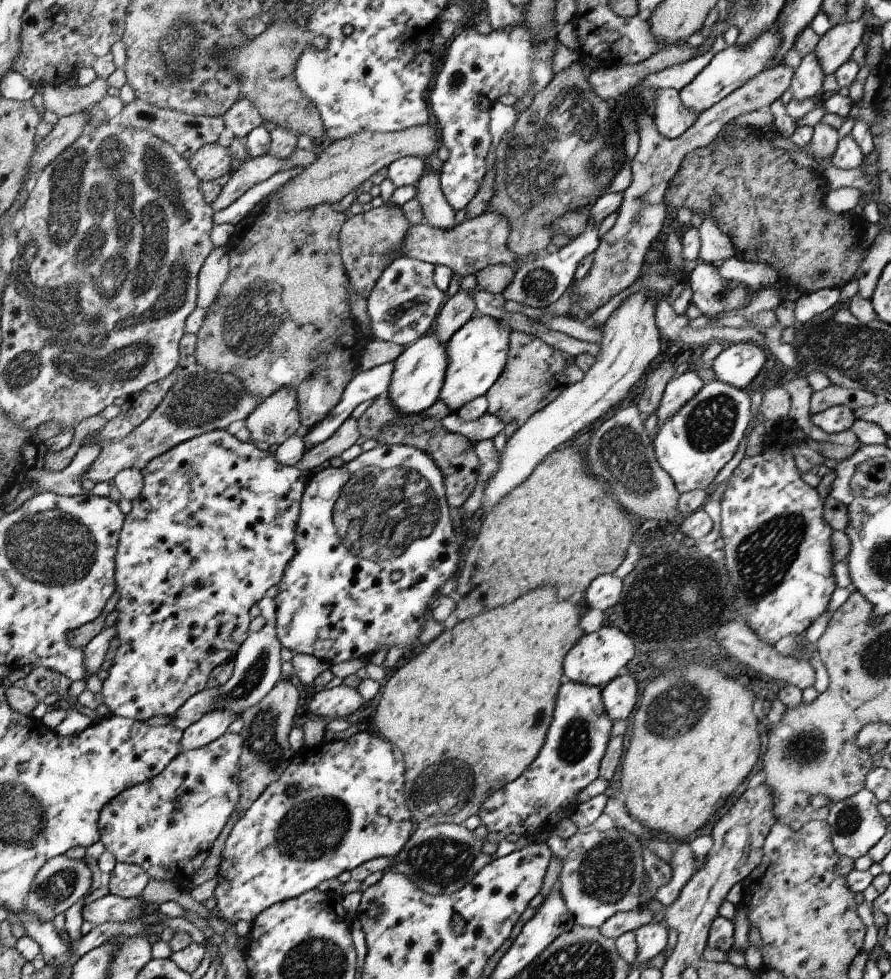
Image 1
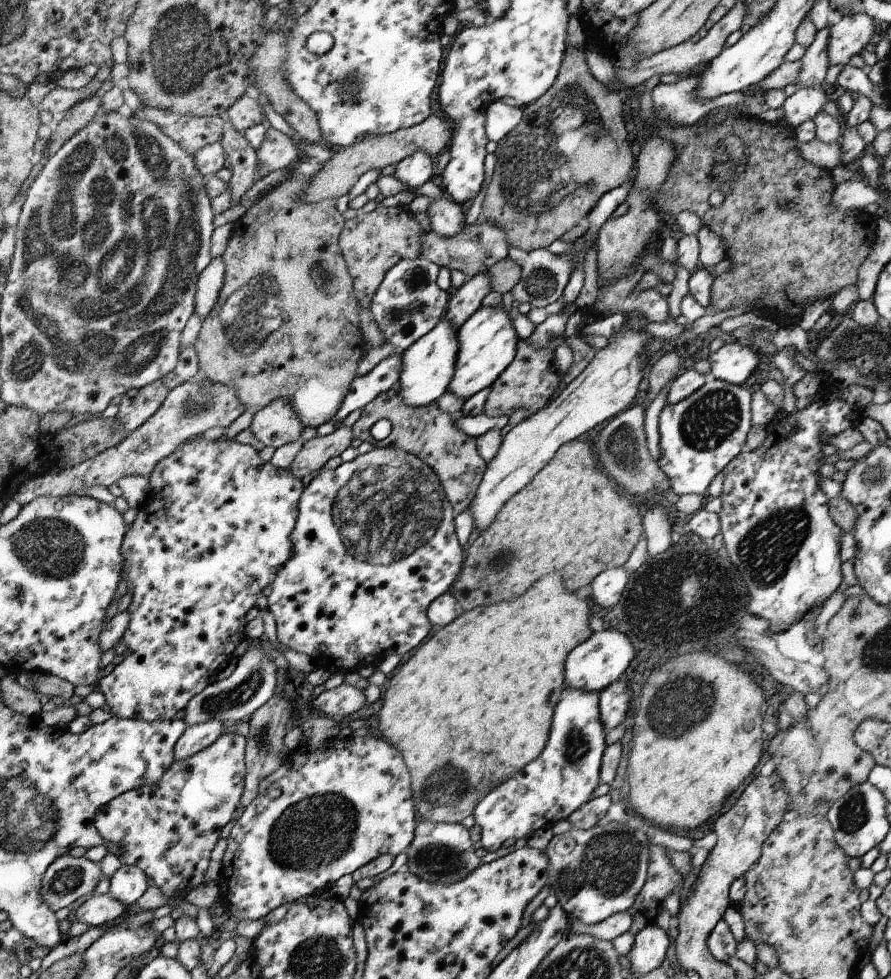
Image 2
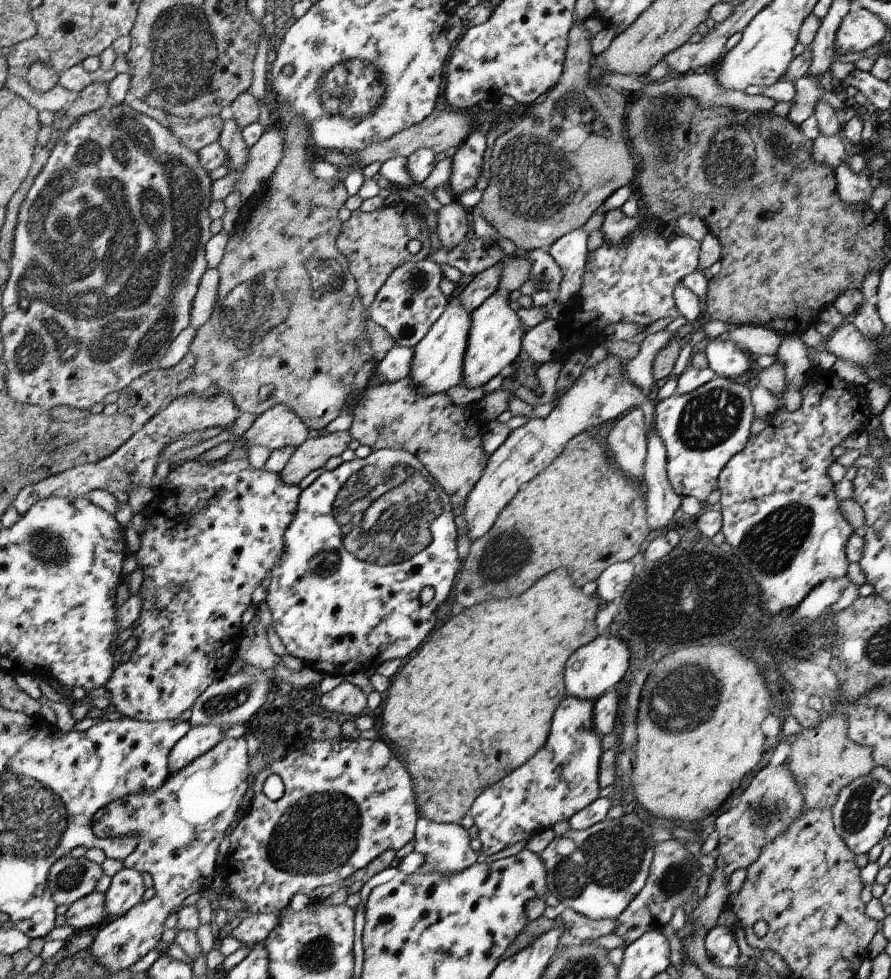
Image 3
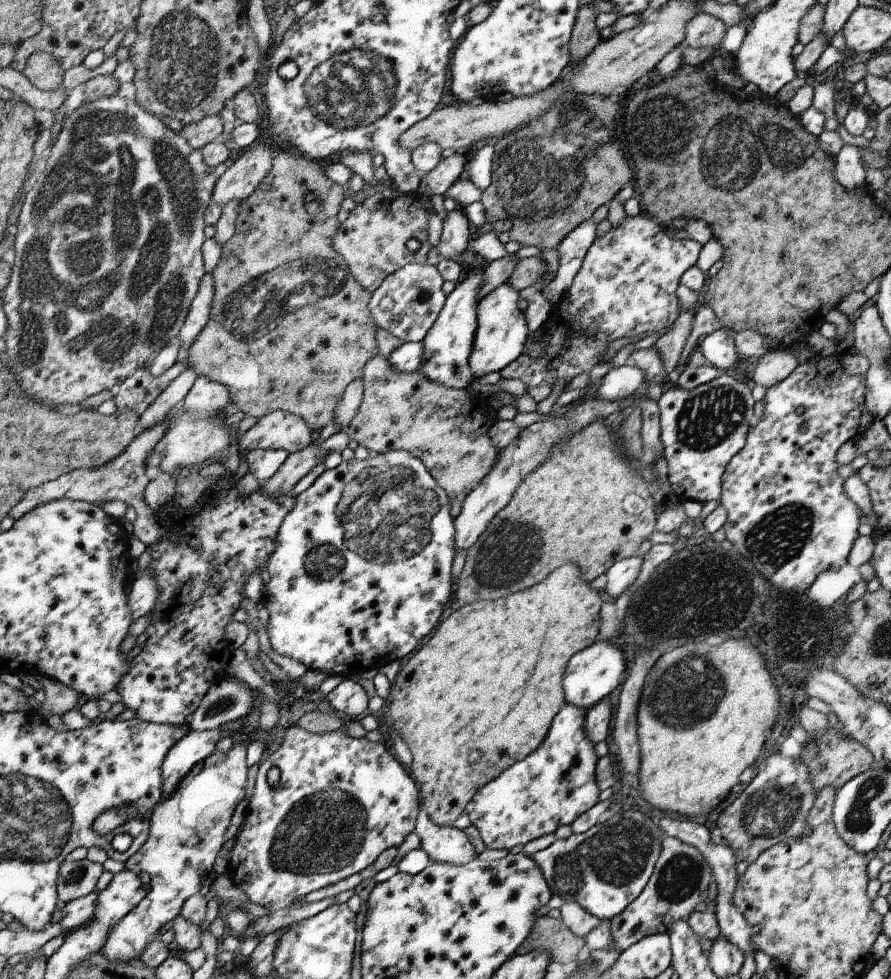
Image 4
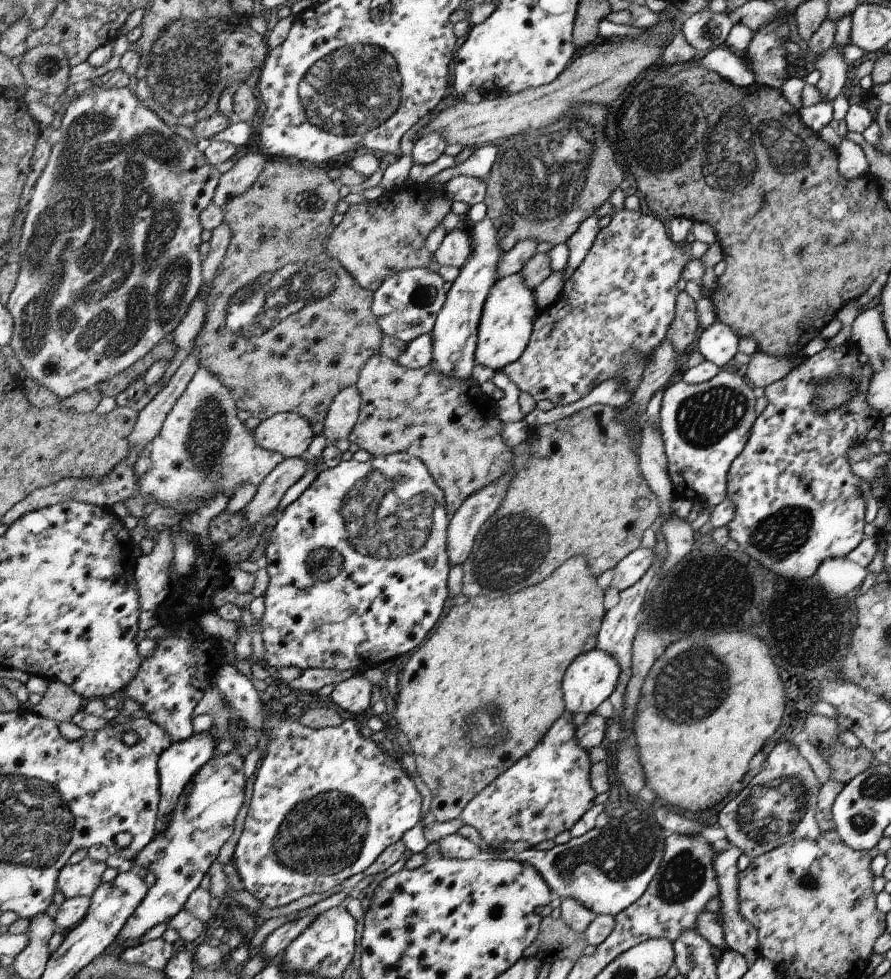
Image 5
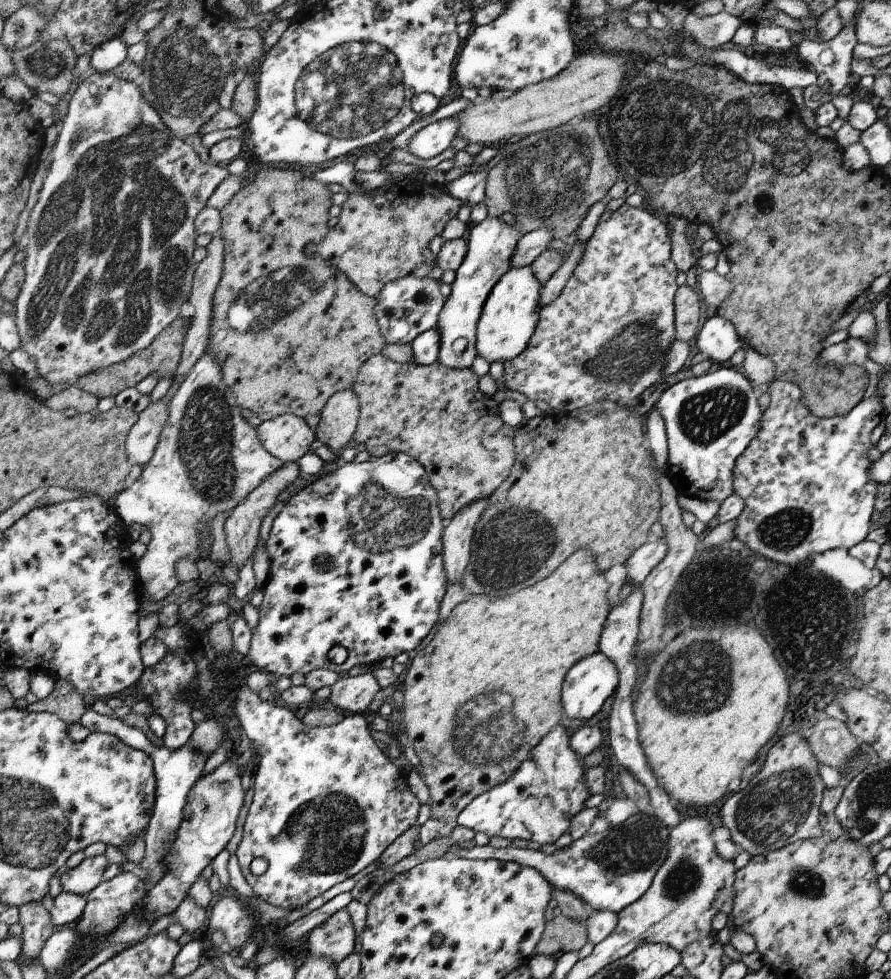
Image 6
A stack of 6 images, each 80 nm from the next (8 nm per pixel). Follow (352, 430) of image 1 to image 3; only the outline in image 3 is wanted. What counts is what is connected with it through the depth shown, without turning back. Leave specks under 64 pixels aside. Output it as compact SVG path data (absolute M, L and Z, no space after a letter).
M337 431L324 433L318 437L306 439L290 458L280 474L285 483L299 484L310 472L322 468L327 460L340 456L352 439L351 432Z

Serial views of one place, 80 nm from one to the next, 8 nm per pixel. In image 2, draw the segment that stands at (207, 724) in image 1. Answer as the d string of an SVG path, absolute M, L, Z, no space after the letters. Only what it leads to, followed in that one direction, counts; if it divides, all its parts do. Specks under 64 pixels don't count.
M208 719L201 723L188 726L187 730L177 740L176 760L188 759L197 752L216 743L224 733L224 724L222 720Z

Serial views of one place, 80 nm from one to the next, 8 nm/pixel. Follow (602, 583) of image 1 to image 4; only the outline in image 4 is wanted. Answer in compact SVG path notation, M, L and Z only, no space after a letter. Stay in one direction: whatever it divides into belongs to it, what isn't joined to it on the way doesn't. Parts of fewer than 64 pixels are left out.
M642 554L624 559L614 563L606 571L606 585L602 590L607 592L608 599L617 600L635 583L642 566L642 559Z

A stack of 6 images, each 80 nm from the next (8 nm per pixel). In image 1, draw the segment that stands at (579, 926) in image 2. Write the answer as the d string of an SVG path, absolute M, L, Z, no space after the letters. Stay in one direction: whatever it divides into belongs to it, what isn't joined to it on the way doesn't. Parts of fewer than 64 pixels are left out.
M642 906L630 911L618 911L602 924L600 930L605 937L617 940L622 933L635 931L654 920L654 916L654 911Z

